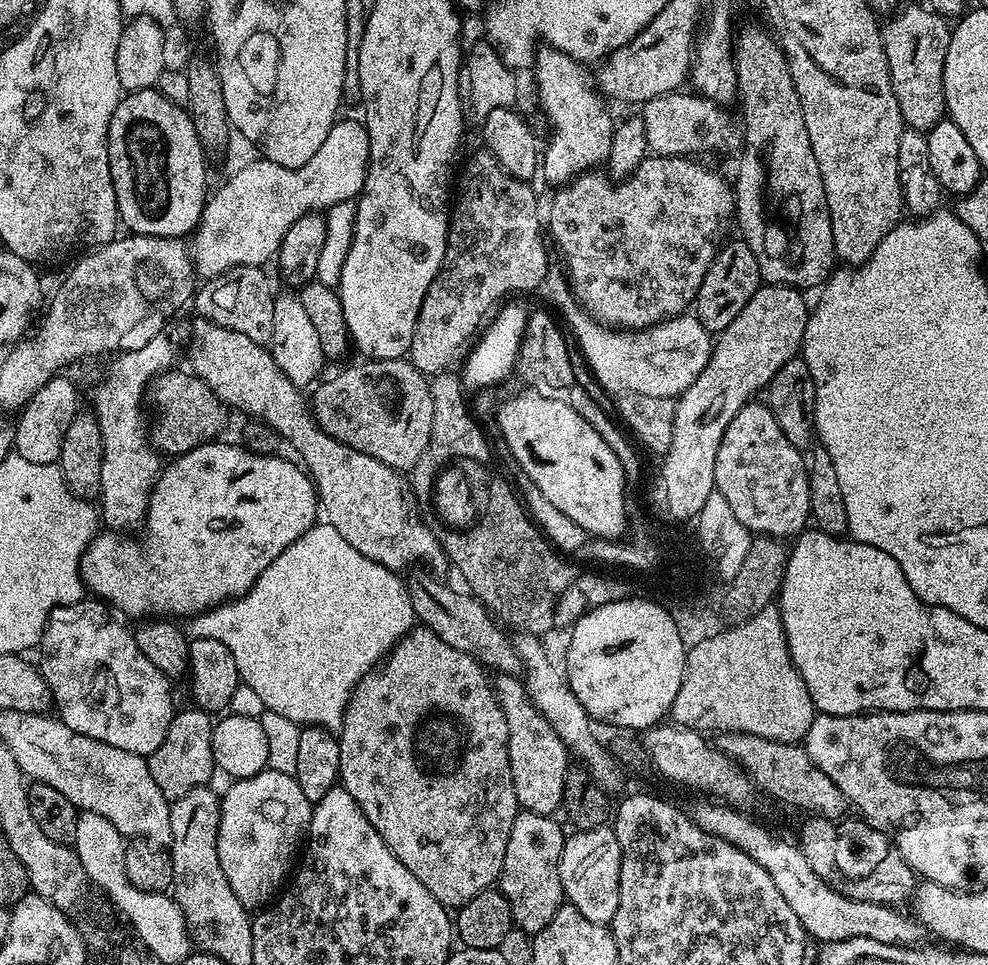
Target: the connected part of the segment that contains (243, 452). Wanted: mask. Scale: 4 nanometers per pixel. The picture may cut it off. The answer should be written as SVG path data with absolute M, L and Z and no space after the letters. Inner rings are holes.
M209 442L200 444L194 450L186 454L175 457L172 464L163 469L156 477L156 483L152 485L152 492L148 496L148 507L142 521L142 528L145 528L144 541L139 544L136 540L127 540L127 535L116 530L100 530L93 536L88 544L88 549L84 551L84 557L80 559L80 579L84 582L84 587L93 597L99 598L105 605L111 606L117 613L125 612L128 616L140 616L136 618L191 618L201 612L207 612L210 608L215 608L218 604L227 604L229 600L235 600L245 596L254 586L254 582L282 554L292 543L308 531L313 524L317 523L318 497L316 486L312 482L312 477L299 463L291 464L288 460L283 460L283 455L263 456L254 454L250 449L236 444L220 444L221 442Z

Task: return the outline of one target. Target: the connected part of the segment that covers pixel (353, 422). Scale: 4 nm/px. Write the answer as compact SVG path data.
M368 358L360 363L364 364L352 364L349 368L342 369L337 376L332 376L329 380L321 379L315 385L316 393L310 396L310 404L314 409L318 426L322 426L322 430L326 430L330 438L354 450L362 450L362 454L370 454L370 458L378 458L378 462L386 466L397 470L415 469L432 437L434 402L429 377L419 372L407 358L398 360Z

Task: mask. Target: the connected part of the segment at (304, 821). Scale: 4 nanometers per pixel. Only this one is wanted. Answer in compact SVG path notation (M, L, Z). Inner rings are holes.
M265 770L245 780L229 783L229 788L220 796L220 821L218 822L218 862L234 898L249 910L260 910L281 891L280 883L292 864L296 847L305 839L308 823L312 821L314 804L302 794L294 775Z

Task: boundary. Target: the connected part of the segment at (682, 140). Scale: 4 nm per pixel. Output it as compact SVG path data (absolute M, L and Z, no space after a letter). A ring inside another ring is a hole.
M691 91L668 92L642 106L644 133L649 149L657 156L695 157L696 152L724 152L727 148L739 149L742 144L742 128L732 121L727 107L721 106L707 96L693 94ZM692 95L692 96L691 96Z

